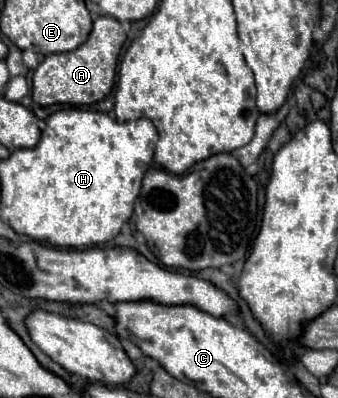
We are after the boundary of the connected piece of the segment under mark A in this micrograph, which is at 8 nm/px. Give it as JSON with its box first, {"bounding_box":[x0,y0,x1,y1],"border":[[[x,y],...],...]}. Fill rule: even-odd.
{"bounding_box":[33,17,127,105],"border":[[[97,17],[87,41],[69,53],[47,55],[33,73],[33,101],[39,105],[91,105],[105,99],[115,83],[117,61],[127,35],[123,25],[113,17]]]}

